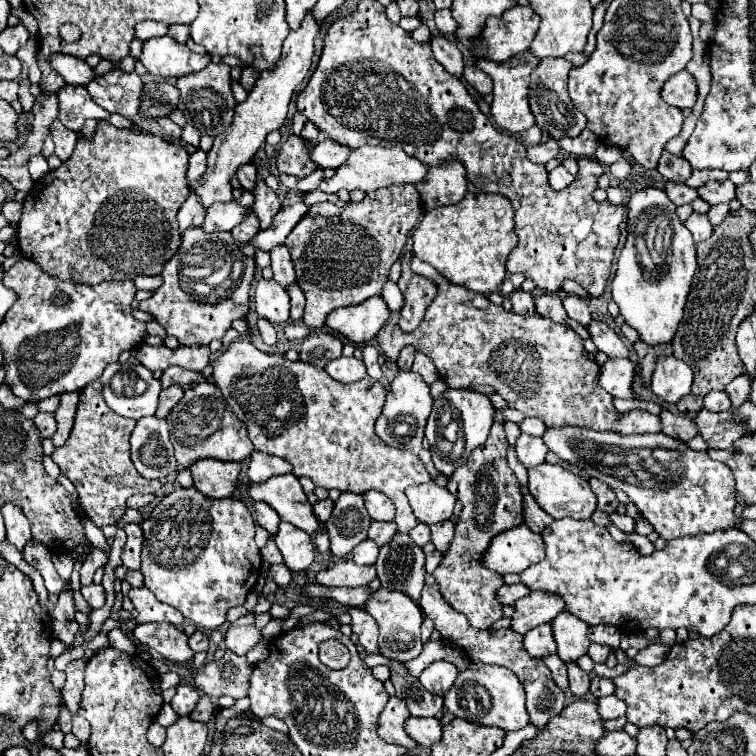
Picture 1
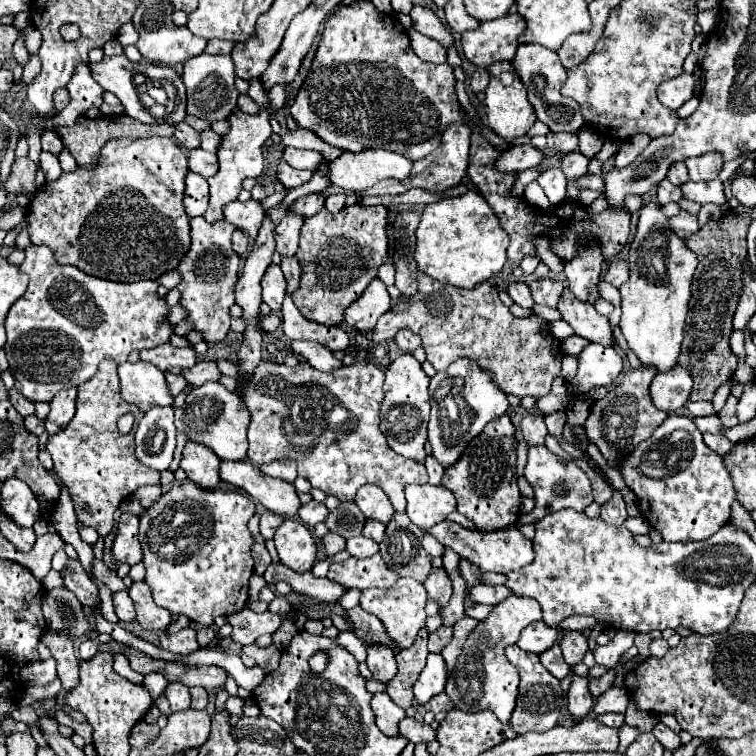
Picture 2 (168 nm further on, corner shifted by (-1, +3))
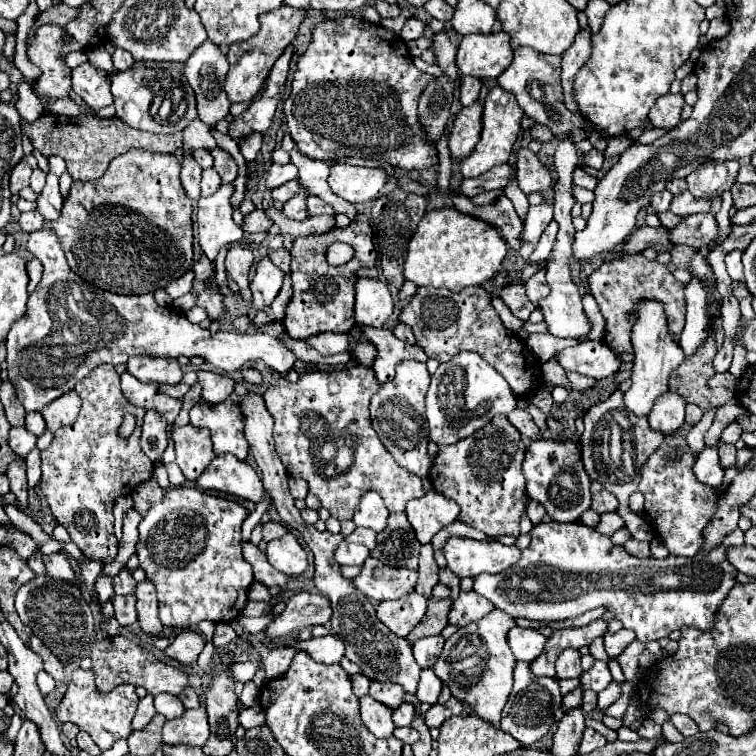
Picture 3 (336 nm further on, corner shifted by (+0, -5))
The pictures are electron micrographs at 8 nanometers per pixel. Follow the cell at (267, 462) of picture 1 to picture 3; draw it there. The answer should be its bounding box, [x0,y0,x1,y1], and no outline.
[290,477,308,499]

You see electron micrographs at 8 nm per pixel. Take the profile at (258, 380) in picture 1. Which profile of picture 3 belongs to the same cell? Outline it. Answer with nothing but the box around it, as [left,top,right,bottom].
[264,365,424,521]

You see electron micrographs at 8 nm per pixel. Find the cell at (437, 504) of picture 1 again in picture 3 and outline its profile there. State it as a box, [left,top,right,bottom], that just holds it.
[406,489,460,545]

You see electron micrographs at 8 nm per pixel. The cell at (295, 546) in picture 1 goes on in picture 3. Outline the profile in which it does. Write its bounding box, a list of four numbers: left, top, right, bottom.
[266,533,308,577]

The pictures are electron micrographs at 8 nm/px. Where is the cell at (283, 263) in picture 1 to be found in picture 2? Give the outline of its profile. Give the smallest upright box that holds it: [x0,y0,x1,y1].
[275,213,303,257]

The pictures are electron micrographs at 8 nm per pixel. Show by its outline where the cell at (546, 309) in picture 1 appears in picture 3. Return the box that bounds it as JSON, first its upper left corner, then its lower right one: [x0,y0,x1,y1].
[524,269,548,305]

